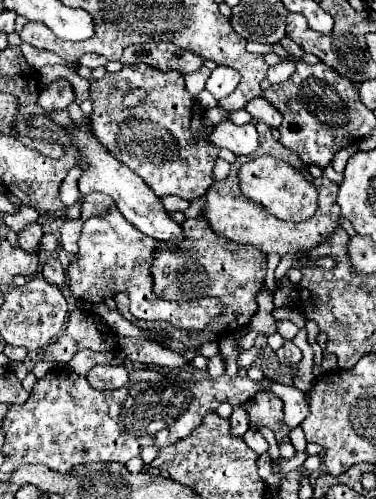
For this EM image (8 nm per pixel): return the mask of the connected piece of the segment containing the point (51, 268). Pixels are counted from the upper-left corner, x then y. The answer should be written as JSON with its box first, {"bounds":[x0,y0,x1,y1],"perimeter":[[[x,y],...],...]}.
{"bounds":[42,258,68,288],"perimeter":[[[54,258],[46,262],[46,266],[42,268],[42,276],[44,276],[48,282],[56,284],[58,288],[64,288],[66,282],[68,282],[68,278],[66,278],[66,270],[62,268],[60,260],[54,260]]]}

